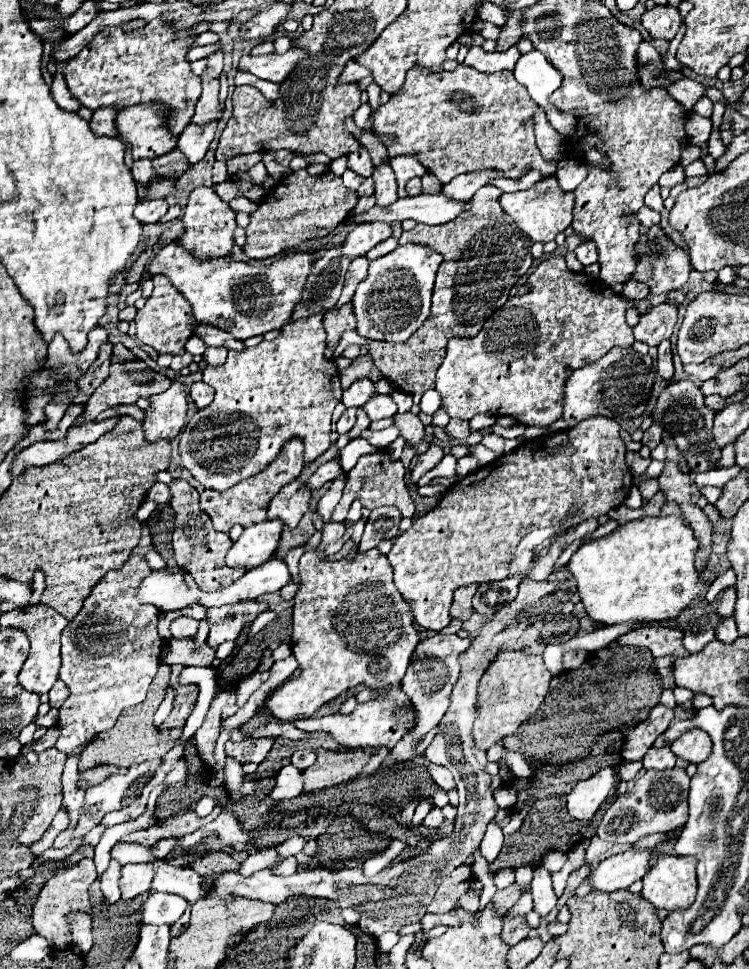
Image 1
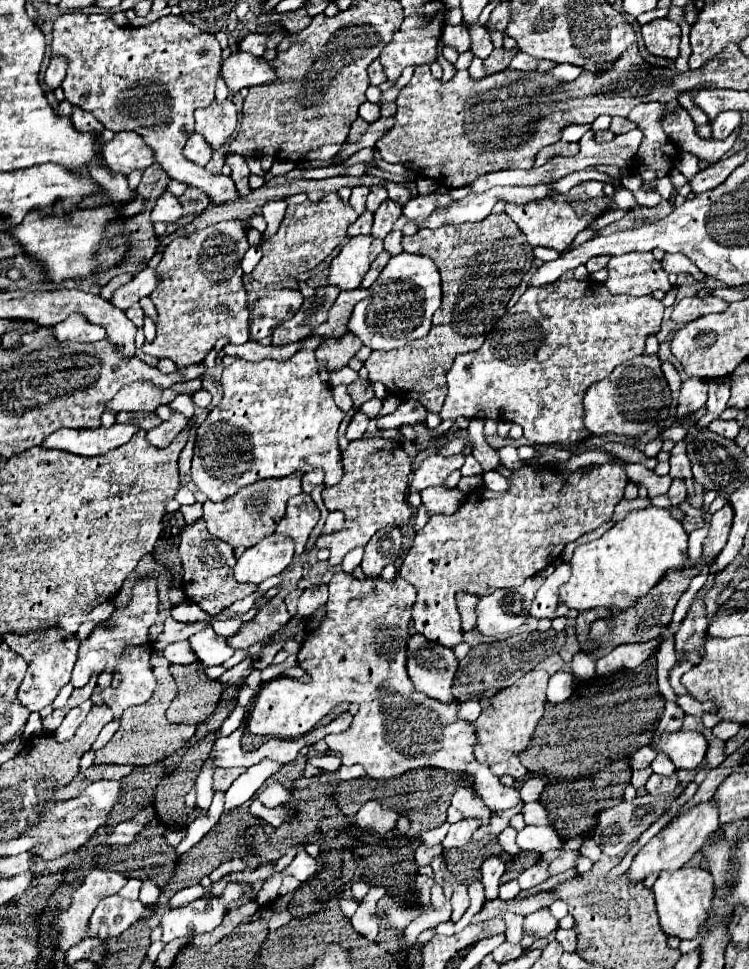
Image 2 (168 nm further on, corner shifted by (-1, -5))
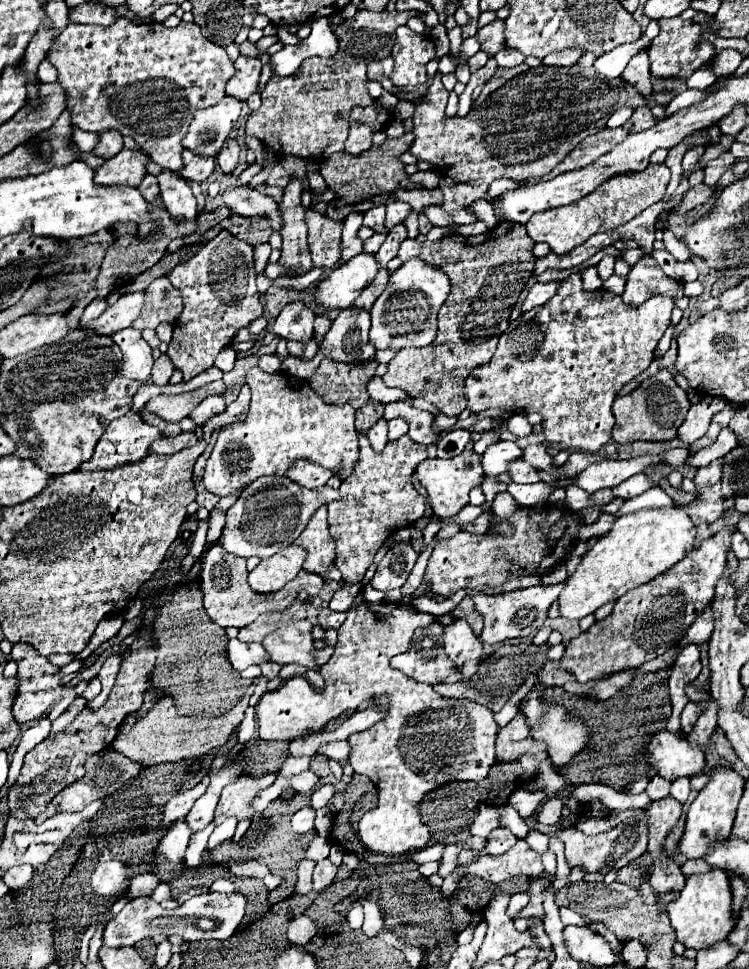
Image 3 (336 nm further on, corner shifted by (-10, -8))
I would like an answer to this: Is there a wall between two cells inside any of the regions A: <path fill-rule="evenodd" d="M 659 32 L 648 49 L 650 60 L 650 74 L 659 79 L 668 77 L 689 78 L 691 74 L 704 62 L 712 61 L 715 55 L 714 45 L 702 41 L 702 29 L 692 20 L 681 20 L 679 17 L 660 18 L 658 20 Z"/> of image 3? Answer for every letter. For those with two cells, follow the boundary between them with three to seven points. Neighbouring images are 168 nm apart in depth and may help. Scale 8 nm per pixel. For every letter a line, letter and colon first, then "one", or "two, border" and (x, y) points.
A: one

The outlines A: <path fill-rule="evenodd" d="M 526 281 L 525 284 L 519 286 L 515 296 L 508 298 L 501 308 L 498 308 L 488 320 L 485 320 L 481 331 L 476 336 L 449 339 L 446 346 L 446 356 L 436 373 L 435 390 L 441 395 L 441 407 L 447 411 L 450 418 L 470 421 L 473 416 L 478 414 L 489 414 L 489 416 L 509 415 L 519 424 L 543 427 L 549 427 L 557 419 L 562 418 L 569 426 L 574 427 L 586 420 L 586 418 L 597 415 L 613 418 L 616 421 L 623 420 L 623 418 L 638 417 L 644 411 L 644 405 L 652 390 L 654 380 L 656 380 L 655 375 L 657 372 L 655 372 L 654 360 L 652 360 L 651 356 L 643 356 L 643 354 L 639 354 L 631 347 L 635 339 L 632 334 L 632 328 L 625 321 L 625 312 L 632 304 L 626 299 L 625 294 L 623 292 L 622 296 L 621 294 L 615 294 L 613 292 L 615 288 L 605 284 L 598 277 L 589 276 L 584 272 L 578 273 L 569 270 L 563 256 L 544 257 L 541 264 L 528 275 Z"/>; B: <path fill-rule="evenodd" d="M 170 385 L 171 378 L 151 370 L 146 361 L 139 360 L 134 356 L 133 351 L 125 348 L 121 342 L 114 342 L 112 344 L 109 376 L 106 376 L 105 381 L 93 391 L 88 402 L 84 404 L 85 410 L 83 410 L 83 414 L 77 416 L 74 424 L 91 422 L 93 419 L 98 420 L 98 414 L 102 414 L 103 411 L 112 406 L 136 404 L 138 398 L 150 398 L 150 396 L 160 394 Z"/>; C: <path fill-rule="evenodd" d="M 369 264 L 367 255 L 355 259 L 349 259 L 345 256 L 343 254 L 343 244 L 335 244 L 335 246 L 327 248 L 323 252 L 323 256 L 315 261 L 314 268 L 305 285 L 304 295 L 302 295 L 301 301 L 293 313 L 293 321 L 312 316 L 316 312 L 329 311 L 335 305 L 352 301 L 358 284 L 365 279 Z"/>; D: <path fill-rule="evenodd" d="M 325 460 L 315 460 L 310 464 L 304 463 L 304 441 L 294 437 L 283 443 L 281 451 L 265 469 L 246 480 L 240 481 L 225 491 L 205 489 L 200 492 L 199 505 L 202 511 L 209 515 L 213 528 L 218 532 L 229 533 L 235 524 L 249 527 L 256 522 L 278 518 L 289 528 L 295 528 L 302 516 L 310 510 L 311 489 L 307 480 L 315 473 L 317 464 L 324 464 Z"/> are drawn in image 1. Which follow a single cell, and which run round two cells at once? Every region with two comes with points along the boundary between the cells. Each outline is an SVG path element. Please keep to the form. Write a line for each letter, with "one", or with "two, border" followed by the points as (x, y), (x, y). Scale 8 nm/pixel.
A: two, border (630, 347), (615, 345), (601, 357), (577, 367), (567, 377), (561, 388), (562, 417)
B: one
C: two, border (352, 259), (343, 276), (341, 293), (337, 300), (338, 304)
D: two, border (304, 463), (300, 472), (272, 496), (266, 509), (266, 516), (268, 518)

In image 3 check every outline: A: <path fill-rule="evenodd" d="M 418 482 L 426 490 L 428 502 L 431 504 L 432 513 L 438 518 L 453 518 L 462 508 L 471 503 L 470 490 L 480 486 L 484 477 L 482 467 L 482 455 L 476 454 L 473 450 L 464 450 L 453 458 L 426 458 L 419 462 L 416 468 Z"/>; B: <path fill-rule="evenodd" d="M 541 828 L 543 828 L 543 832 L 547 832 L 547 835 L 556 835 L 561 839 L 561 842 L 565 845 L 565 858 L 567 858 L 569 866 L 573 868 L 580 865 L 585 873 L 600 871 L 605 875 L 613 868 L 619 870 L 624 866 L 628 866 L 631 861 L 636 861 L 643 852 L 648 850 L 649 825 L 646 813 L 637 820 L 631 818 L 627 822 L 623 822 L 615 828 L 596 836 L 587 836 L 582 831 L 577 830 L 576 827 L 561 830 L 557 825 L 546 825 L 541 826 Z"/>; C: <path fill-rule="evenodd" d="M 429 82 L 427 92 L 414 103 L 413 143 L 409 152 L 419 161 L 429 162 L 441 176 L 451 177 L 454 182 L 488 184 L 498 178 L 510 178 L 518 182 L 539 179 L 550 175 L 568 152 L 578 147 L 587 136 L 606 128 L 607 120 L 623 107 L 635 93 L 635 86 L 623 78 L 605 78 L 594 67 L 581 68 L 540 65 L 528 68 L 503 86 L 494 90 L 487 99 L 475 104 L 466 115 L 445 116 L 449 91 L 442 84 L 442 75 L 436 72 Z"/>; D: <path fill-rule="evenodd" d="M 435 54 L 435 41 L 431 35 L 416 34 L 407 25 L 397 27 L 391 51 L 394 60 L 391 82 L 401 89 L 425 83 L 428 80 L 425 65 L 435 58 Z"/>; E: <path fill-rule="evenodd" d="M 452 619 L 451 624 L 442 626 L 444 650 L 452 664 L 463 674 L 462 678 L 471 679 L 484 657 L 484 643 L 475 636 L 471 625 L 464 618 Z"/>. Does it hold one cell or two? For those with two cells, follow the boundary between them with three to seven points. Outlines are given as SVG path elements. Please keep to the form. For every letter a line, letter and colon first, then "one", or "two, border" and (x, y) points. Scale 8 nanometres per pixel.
A: one
B: one
C: one
D: one
E: one

